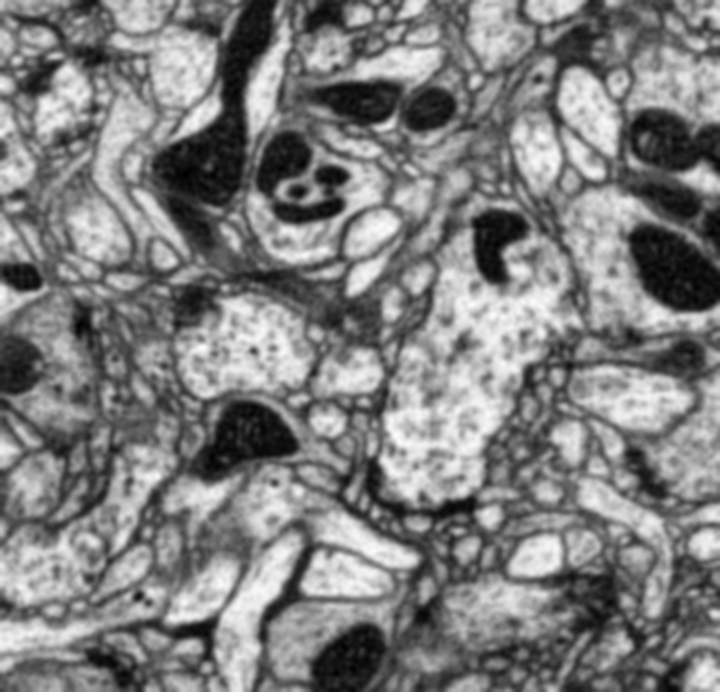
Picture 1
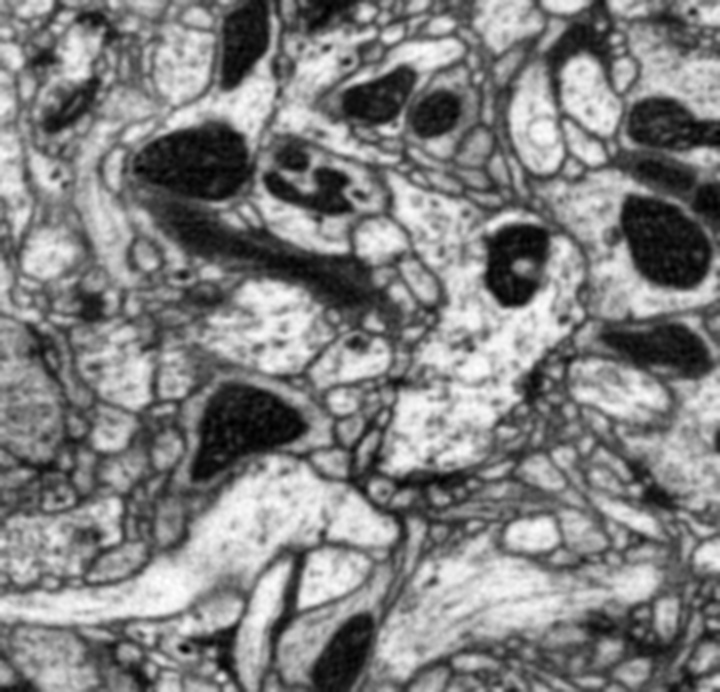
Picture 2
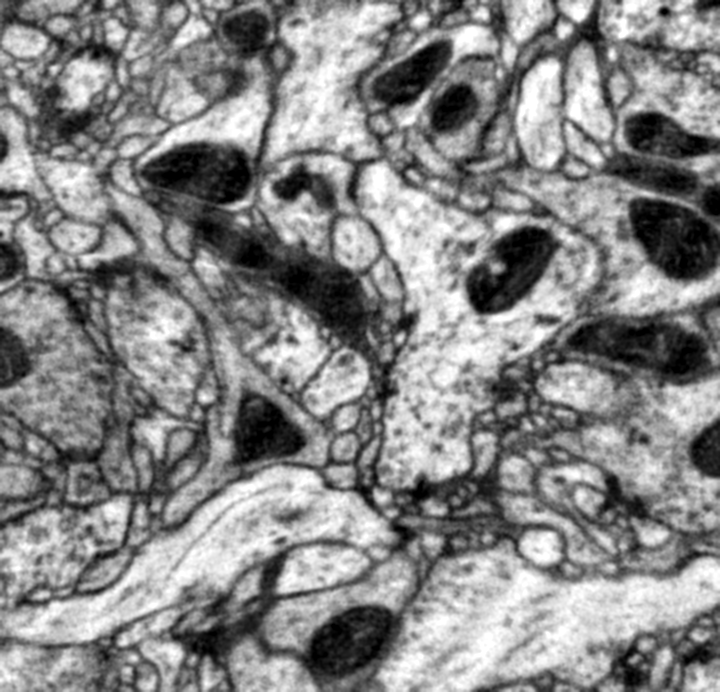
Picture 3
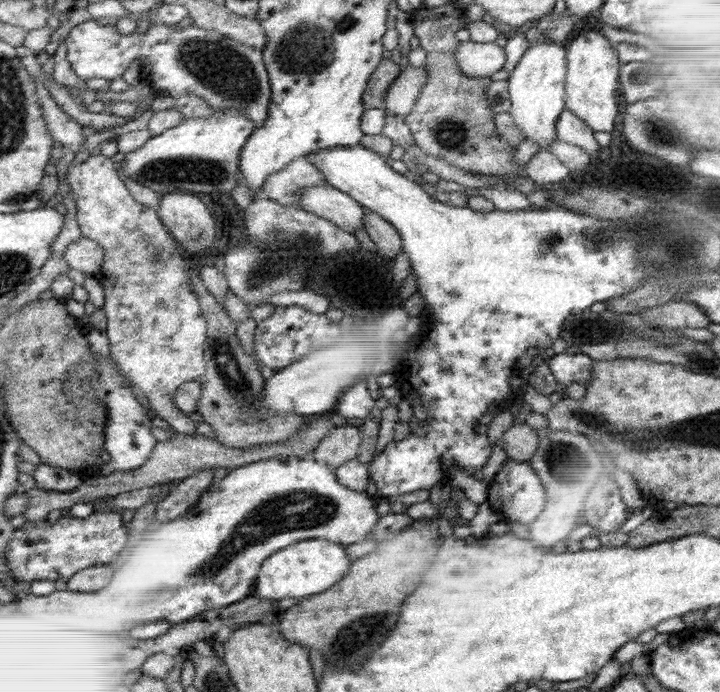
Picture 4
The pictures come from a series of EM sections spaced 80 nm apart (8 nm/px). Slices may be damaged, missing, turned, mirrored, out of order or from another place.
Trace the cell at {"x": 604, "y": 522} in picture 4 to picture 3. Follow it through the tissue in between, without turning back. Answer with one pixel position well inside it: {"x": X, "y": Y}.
{"x": 590, "y": 503}

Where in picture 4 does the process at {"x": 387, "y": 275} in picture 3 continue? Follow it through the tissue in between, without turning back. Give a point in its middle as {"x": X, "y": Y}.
{"x": 388, "y": 242}

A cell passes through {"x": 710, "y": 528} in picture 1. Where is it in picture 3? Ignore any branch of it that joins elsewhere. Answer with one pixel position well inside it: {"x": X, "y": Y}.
{"x": 497, "y": 618}

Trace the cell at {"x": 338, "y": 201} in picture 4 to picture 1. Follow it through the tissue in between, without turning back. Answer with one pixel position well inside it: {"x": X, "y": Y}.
{"x": 369, "y": 233}

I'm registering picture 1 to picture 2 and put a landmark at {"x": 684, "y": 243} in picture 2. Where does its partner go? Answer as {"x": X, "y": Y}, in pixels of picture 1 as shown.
{"x": 693, "y": 269}

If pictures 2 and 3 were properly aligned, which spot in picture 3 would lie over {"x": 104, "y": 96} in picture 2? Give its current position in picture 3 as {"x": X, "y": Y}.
{"x": 106, "y": 119}

